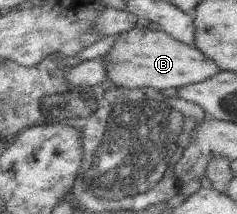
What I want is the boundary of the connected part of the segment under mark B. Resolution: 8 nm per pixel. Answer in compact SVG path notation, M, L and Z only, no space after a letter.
M131 27L127 31L115 34L117 40L113 42L111 48L103 55L106 59L106 80L113 81L115 86L124 88L153 88L156 90L164 90L168 87L181 87L181 85L189 85L189 83L197 83L216 75L220 70L217 65L197 48L190 44L184 44L170 35L167 35L160 29L149 30L146 27Z

